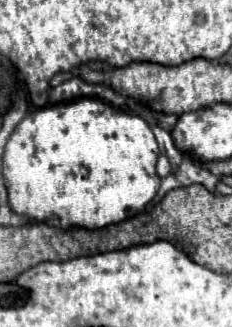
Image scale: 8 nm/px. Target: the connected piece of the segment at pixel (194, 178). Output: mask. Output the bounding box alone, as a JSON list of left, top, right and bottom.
[176,158,216,192]

